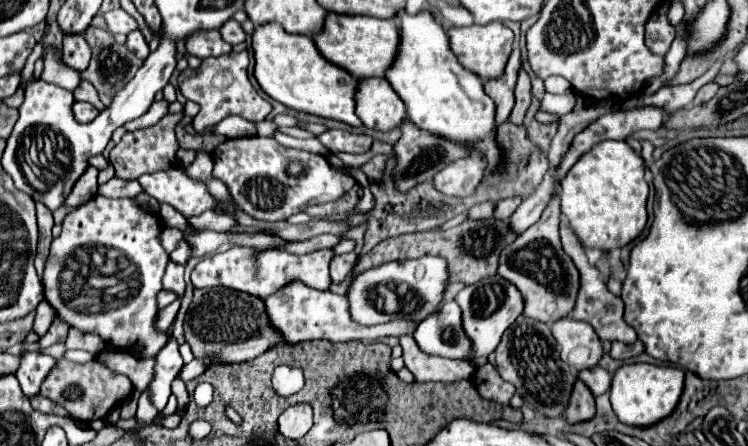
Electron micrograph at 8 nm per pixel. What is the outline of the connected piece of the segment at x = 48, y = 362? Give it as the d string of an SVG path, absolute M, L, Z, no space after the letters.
M26 352L20 358L20 368L16 372L16 378L20 382L20 388L26 396L34 396L40 392L40 384L44 378L56 368L58 360L42 354L42 352Z

